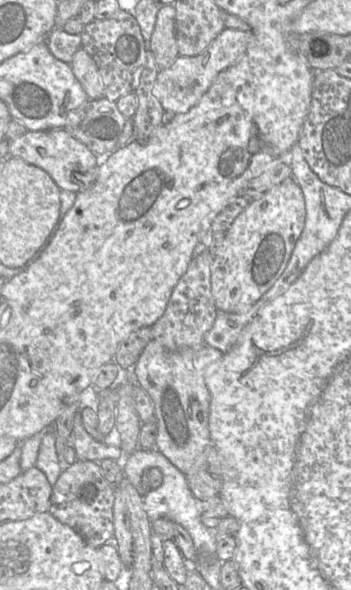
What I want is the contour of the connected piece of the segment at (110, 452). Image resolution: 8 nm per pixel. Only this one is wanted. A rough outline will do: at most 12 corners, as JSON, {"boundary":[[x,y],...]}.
{"boundary":[[75,414],[67,445],[76,461],[116,460],[124,464],[120,447],[93,439]]}

